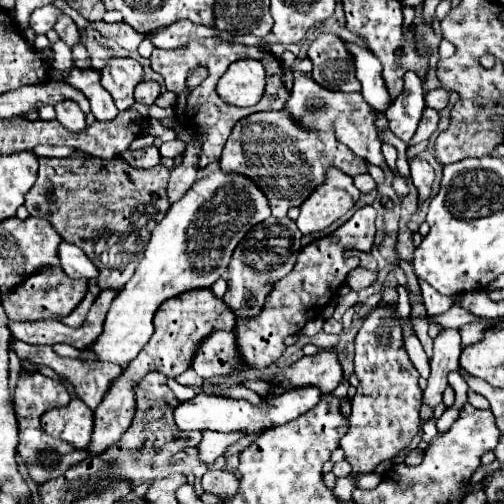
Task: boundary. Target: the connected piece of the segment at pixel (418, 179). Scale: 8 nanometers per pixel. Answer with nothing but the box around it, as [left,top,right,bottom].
[410,158,434,208]

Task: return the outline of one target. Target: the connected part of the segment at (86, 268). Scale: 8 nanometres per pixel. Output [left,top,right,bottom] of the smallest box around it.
[60,242,98,280]

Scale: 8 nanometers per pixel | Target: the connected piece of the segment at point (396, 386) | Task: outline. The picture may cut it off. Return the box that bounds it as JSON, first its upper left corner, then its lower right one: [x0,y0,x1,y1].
[340,304,422,472]

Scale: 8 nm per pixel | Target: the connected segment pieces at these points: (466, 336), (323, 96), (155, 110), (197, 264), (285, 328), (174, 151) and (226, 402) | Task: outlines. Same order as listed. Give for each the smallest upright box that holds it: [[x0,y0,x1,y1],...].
[[460,324,484,346],[284,74,386,166],[148,104,175,121],[90,170,270,366],[236,206,376,370],[160,140,184,158],[174,386,322,434]]

